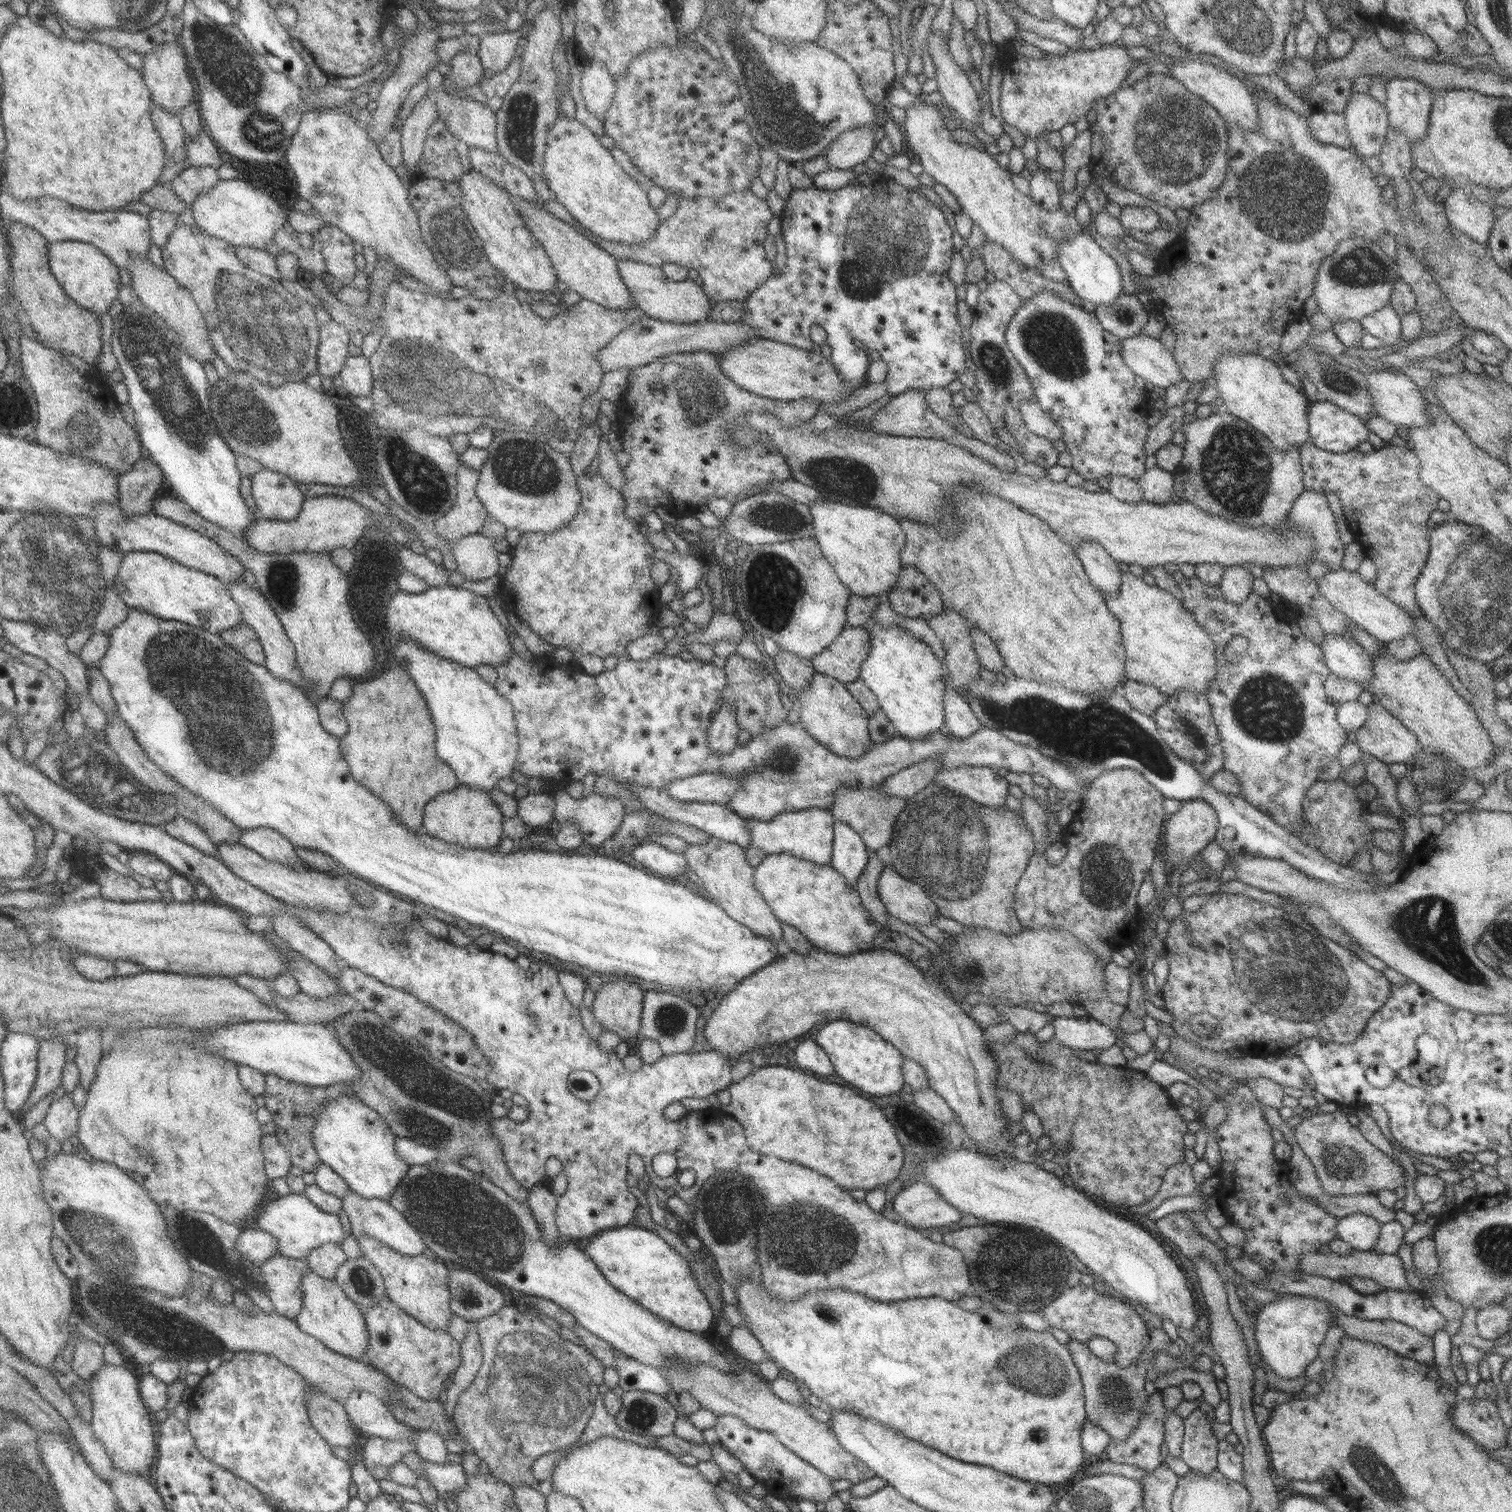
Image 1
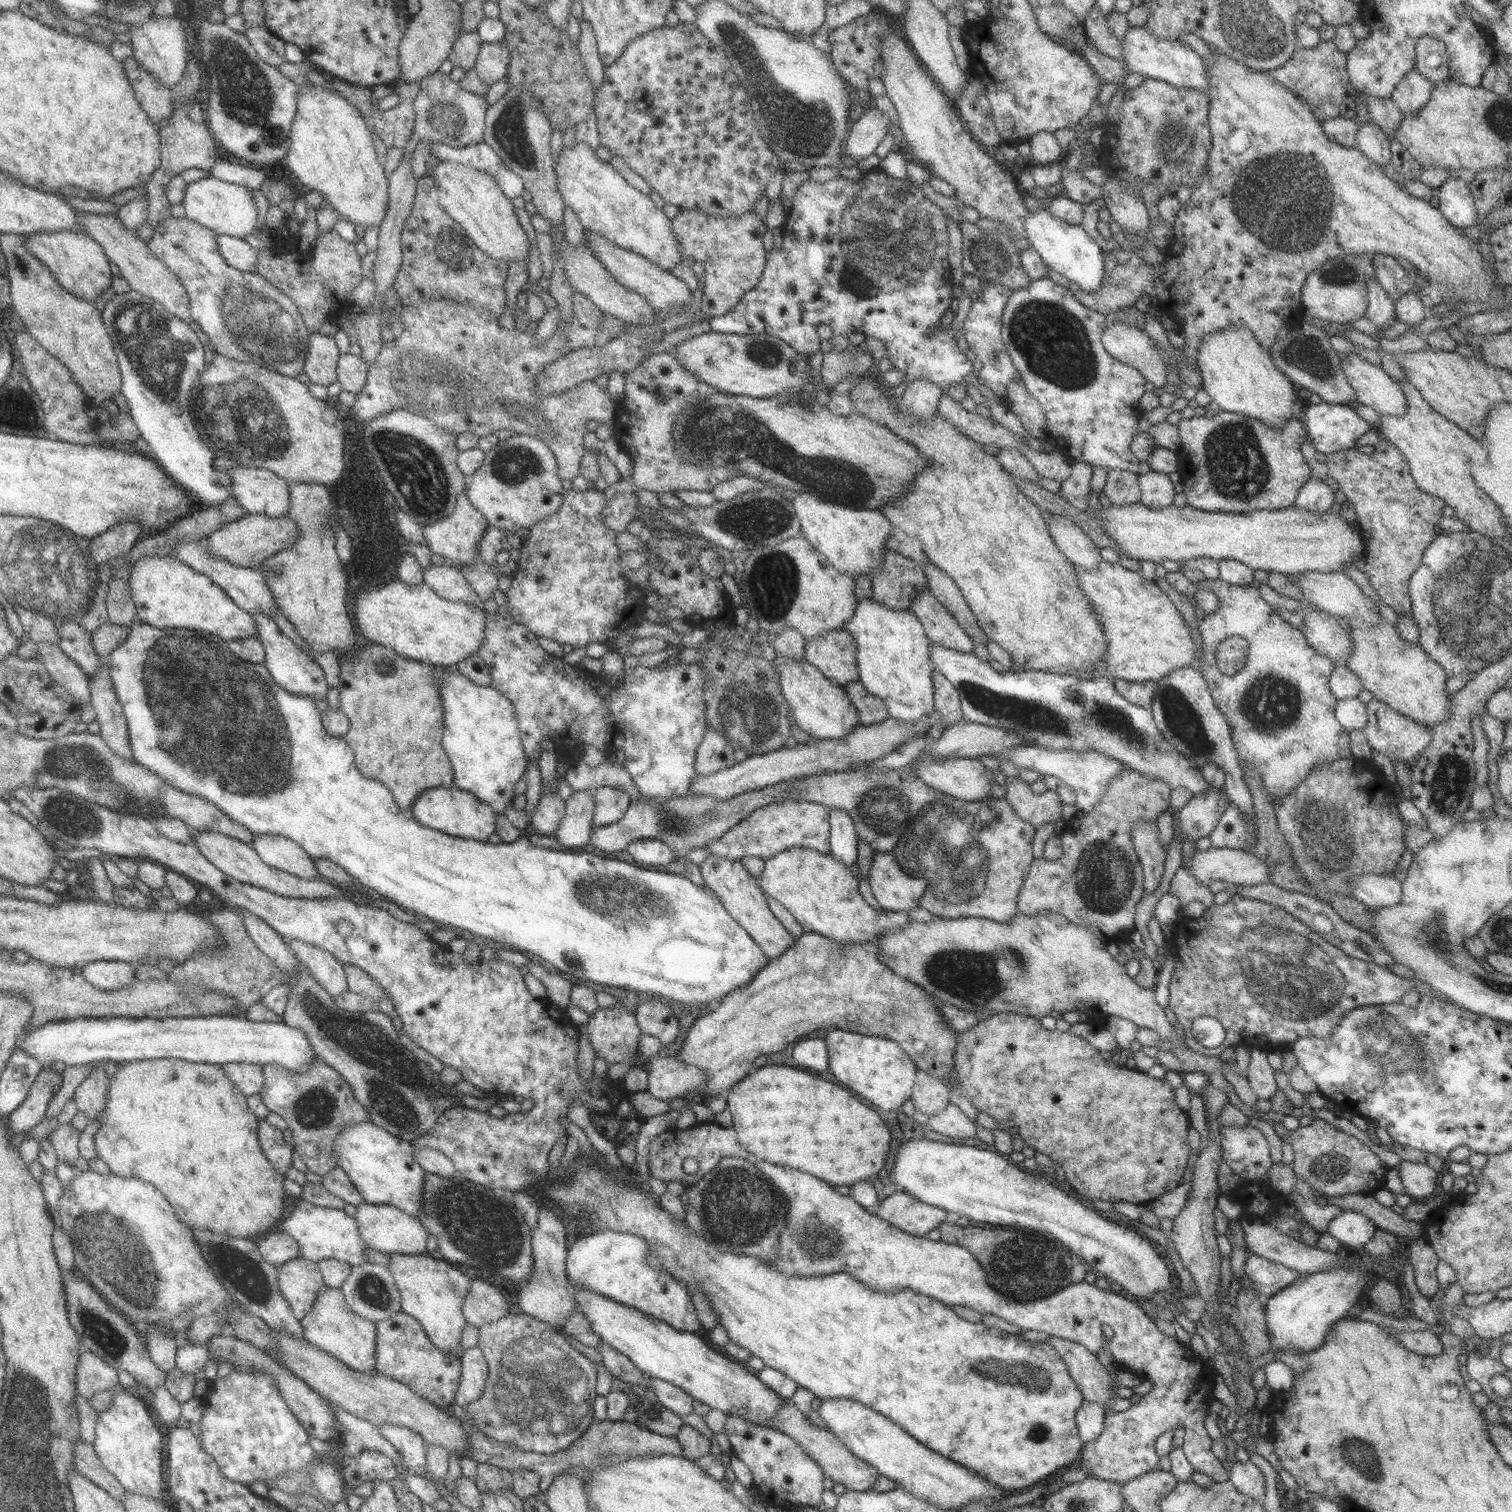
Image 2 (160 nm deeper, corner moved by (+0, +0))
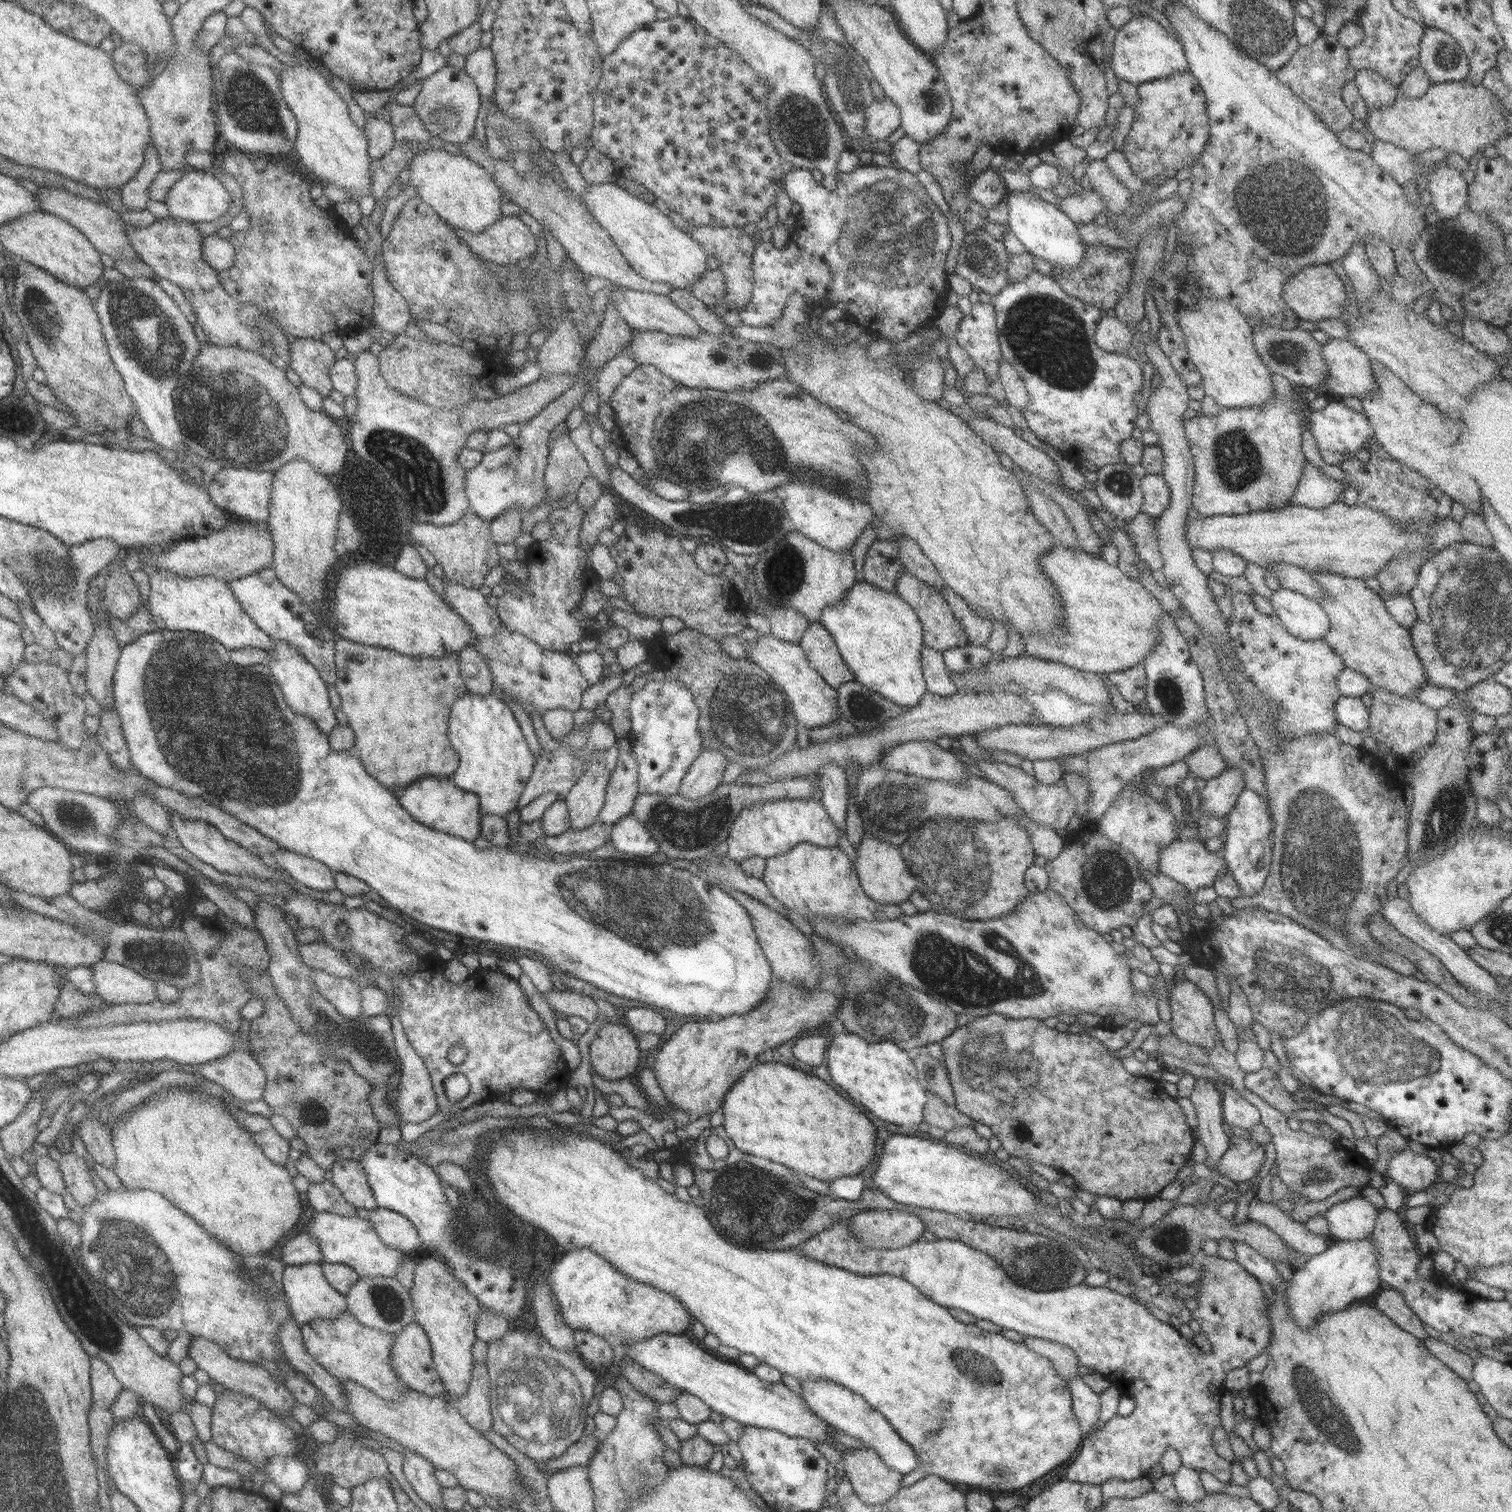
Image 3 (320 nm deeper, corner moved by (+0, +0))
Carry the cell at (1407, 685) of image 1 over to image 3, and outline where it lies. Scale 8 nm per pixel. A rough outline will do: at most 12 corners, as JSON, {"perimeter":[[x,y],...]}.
{"perimeter":[[1312,571],[1323,640],[1373,688],[1428,685],[1410,634],[1365,579]]}

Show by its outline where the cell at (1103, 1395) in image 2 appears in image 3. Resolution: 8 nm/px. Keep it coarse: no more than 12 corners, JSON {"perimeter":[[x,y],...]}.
{"perimeter":[[1025,1337],[1023,1344],[1050,1360],[1062,1378],[1080,1377],[1079,1360],[1070,1347]]}

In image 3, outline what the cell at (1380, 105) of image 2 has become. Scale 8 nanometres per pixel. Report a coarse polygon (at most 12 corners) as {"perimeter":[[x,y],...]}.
{"perimeter":[[1373,70],[1355,73],[1368,109],[1389,107],[1398,89]]}

